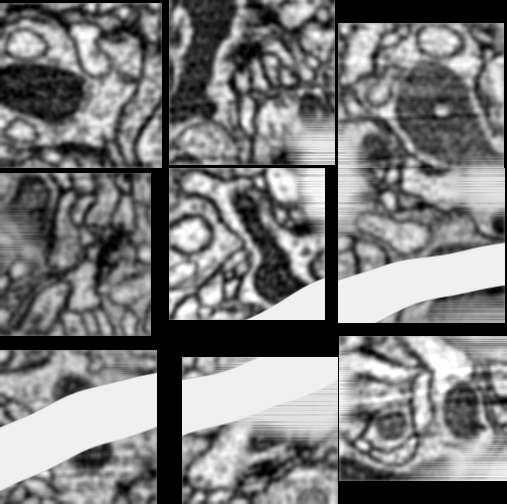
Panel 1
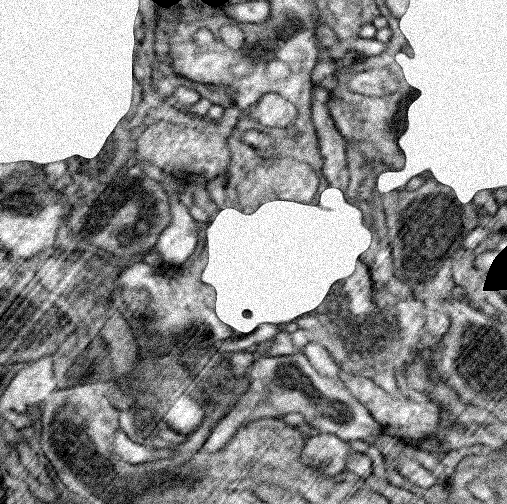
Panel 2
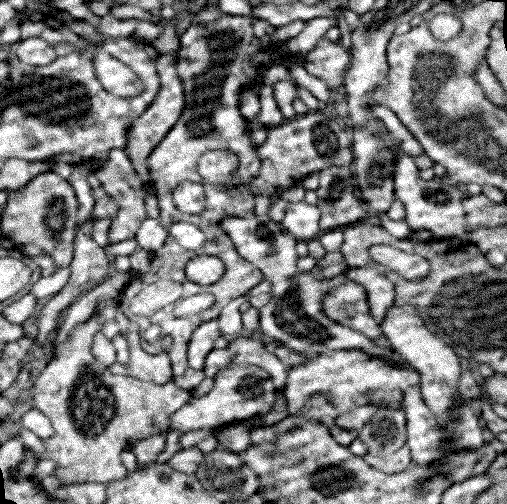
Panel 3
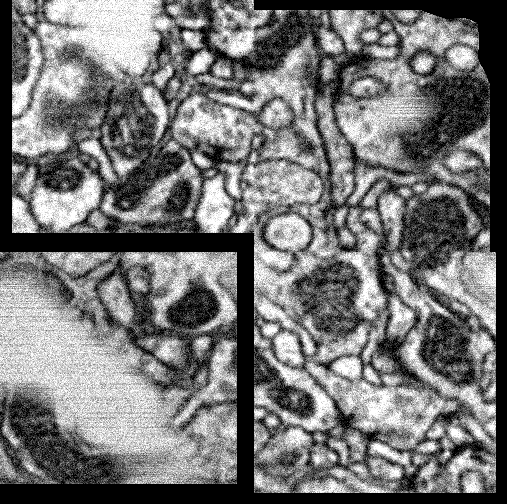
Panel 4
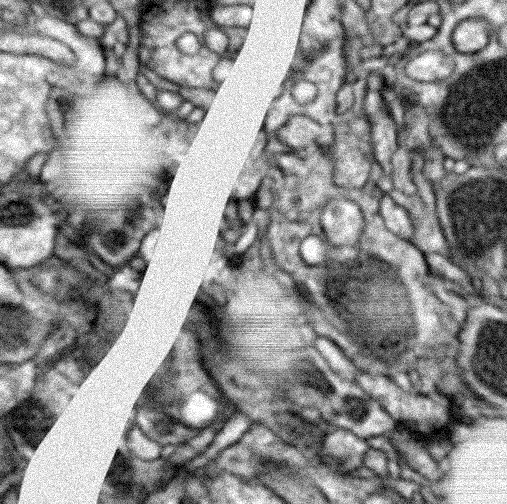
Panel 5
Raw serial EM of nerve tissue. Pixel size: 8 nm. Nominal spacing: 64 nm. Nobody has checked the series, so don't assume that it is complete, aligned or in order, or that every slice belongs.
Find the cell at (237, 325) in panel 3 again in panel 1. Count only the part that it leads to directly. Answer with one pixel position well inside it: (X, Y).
(210, 294)

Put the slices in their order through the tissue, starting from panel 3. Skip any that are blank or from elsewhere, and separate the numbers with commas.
3, 1, 4, 2, 5

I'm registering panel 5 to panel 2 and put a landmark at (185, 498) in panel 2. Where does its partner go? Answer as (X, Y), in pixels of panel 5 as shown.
(195, 491)

